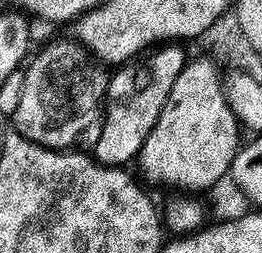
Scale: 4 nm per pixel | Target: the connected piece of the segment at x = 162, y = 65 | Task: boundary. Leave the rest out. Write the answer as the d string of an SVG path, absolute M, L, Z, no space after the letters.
M161 44L156 48L140 55L136 60L126 62L114 69L109 75L109 90L105 94L103 103L103 121L99 140L92 146L92 153L98 162L105 166L124 167L125 162L131 163L138 157L148 133L155 127L159 114L163 111L164 102L175 85L176 77L179 76L182 68L187 63L187 55L181 44Z

